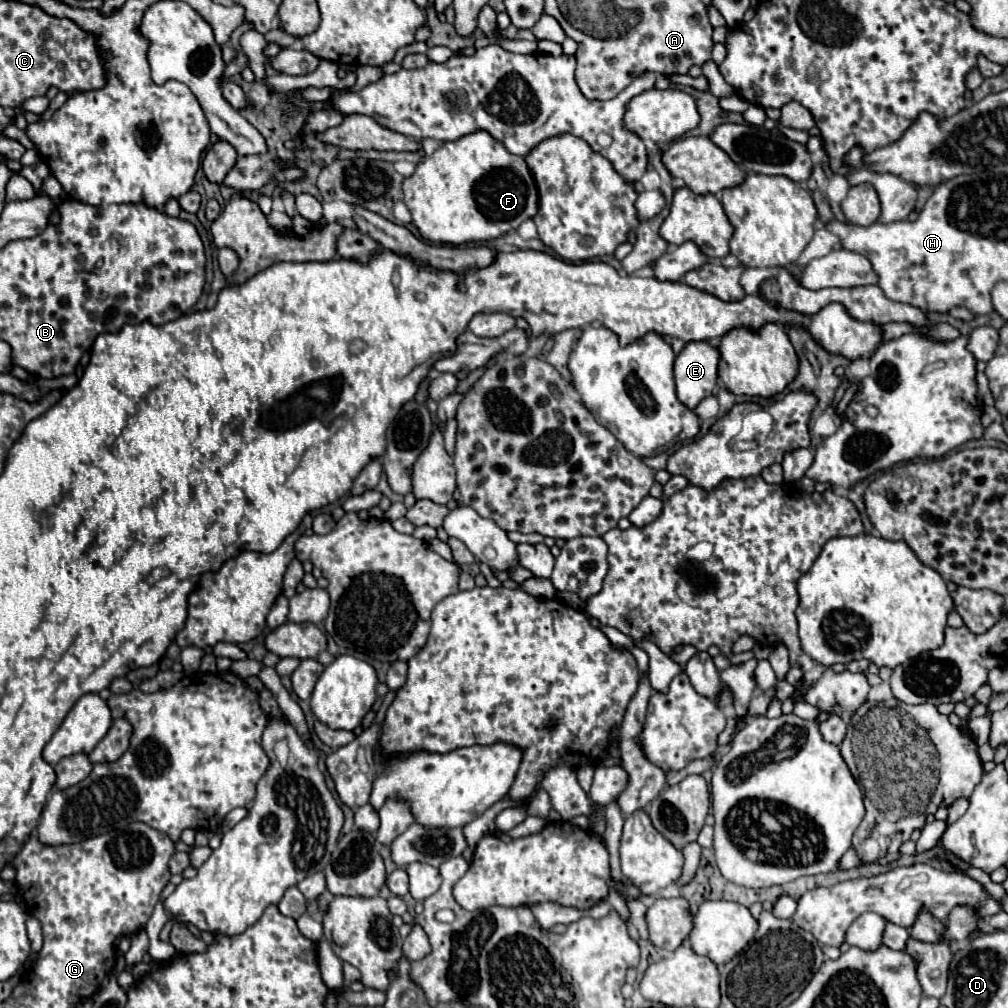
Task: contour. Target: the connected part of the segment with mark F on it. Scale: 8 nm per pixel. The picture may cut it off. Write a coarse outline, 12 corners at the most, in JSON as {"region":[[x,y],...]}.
{"region":[[487,131],[403,181],[421,237],[461,245],[537,213],[523,157]]}

